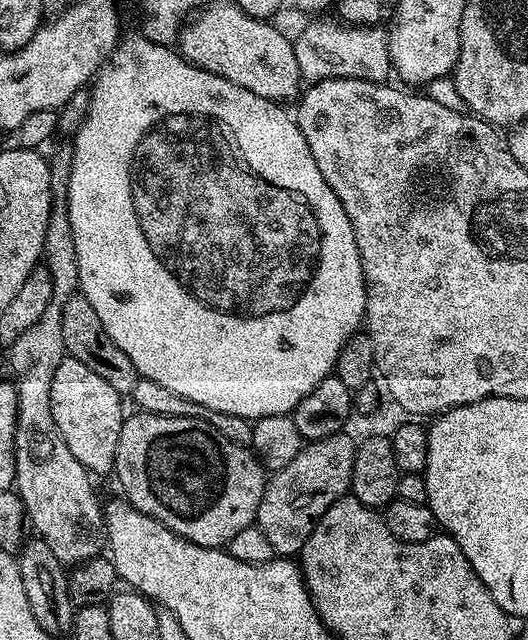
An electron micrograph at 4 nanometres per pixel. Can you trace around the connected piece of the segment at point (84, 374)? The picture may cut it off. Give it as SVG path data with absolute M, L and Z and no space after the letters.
M65 357L53 373L53 385L49 389L49 405L53 405L53 421L57 421L60 437L69 445L69 453L81 461L92 476L110 476L115 469L117 437L121 437L121 425L125 418L121 392L113 389L89 365Z

